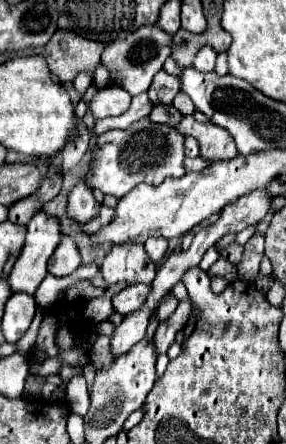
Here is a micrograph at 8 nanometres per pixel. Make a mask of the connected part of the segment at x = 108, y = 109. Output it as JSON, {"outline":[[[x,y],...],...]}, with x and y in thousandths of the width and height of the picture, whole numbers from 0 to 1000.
{"outline":[[[378,196],[378,200],[343,205],[308,232],[308,241],[336,268],[406,264],[406,259],[427,259],[455,241],[455,223],[462,218],[434,200]]]}

